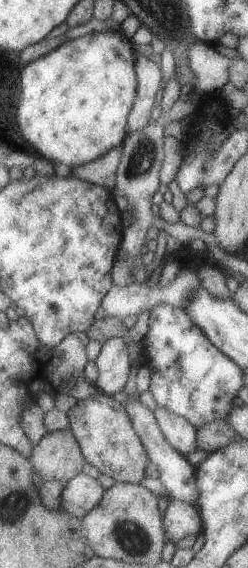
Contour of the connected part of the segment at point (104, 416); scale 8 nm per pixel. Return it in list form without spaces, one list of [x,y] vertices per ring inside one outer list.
[[[99,390],[91,398],[79,399],[66,412],[69,427],[81,449],[84,462],[95,466],[101,474],[114,482],[137,484],[145,477],[144,469],[149,464],[147,452],[135,432],[124,406]]]

